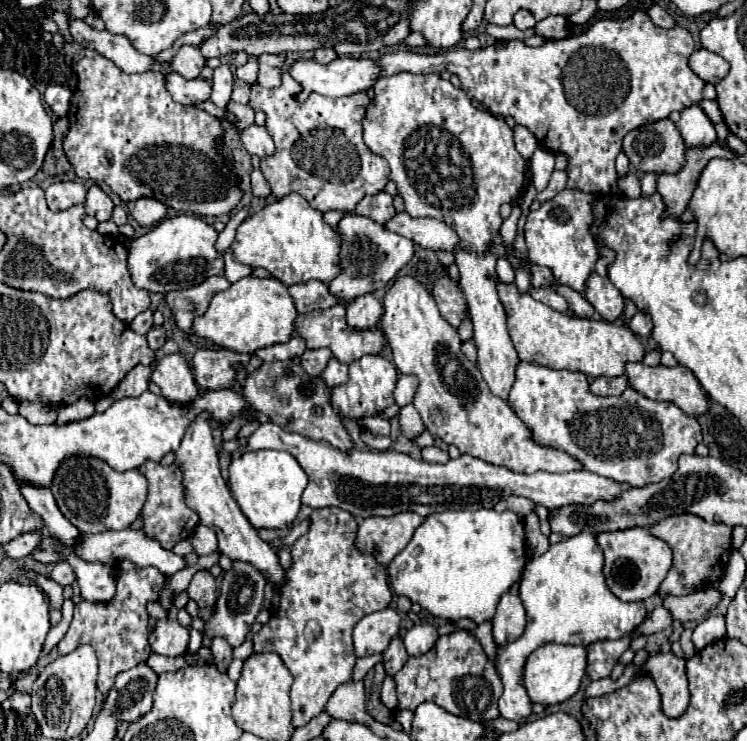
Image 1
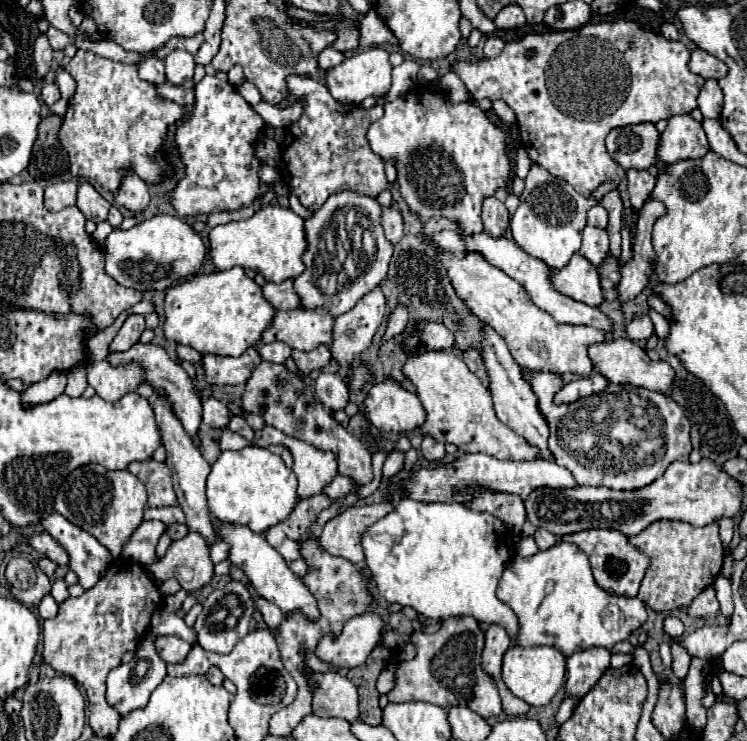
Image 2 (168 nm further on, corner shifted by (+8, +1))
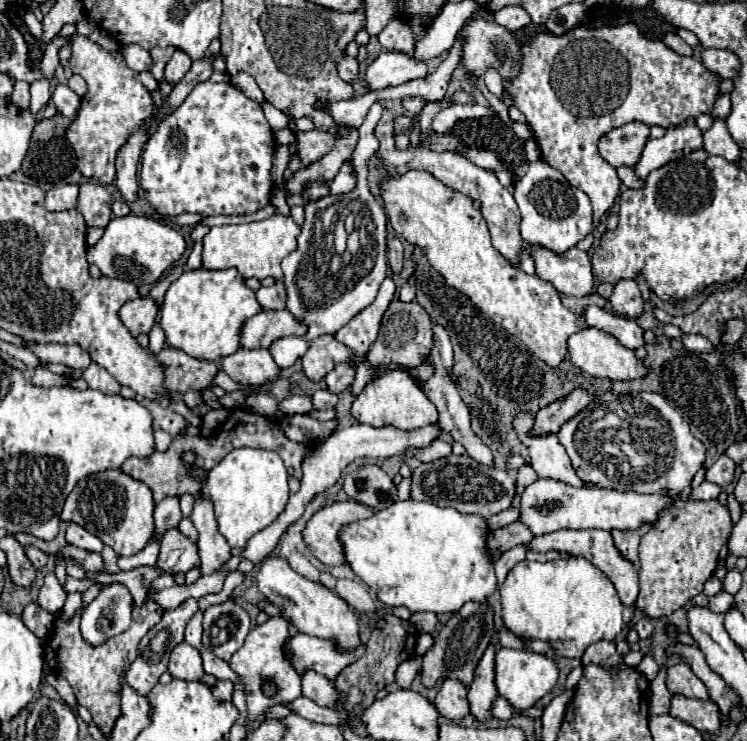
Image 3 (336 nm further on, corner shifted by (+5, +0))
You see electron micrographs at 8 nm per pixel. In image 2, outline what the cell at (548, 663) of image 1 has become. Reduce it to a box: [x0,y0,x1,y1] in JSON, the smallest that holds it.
[502,646,566,706]

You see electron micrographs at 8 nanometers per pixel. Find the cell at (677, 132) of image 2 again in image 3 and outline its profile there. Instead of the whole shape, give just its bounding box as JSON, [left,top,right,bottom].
[633,123,703,179]

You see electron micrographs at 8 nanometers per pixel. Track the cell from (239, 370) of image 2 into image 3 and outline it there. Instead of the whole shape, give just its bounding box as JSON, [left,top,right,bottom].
[219,349,281,385]

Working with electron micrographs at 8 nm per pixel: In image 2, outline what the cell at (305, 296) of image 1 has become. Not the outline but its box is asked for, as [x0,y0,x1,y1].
[262,280,300,310]

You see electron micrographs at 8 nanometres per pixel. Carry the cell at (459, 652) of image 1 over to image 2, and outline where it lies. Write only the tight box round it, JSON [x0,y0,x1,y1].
[388,616,502,718]

